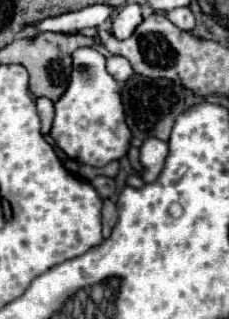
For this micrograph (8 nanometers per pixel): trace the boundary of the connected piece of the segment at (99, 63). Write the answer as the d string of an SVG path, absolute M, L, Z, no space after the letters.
M77 48L73 52L71 84L67 86L65 94L55 102L55 116L49 132L55 146L61 148L67 158L95 168L125 158L133 138L125 122L121 86L107 72L105 62L105 56L95 48Z

